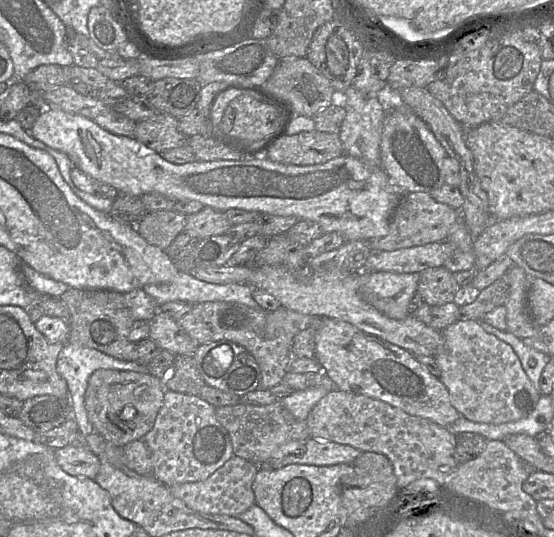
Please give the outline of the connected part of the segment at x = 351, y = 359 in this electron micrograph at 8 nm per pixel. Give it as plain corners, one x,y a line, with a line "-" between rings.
318,317
315,323
315,358
337,388
365,395
399,408
412,416
448,427
461,417
452,406
446,386
409,351
365,333
336,318

